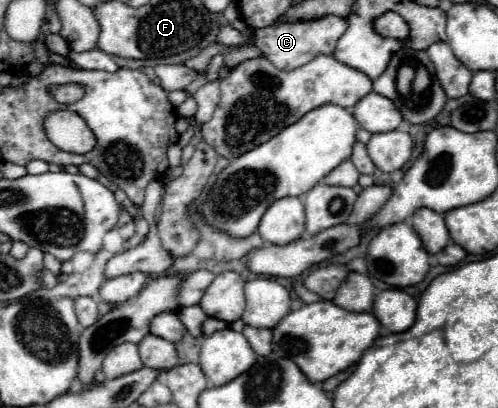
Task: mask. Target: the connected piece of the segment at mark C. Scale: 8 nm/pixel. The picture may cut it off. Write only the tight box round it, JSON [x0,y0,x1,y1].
[216,16,348,70]

